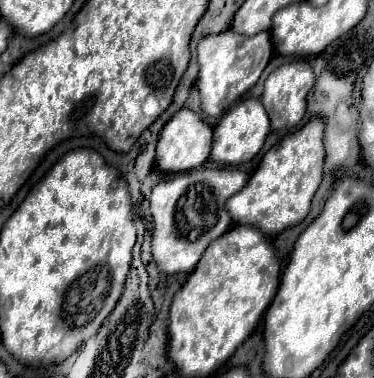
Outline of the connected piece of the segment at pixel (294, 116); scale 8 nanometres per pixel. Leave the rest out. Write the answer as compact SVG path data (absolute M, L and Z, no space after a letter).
M307 60L287 62L269 74L269 78L265 80L265 90L263 90L261 100L271 118L273 130L299 126L299 122L303 120L305 110L307 110L305 98L307 98L307 92L313 88L313 84L315 84L315 74L313 74L313 66Z

